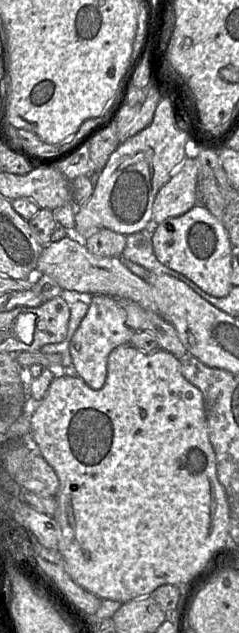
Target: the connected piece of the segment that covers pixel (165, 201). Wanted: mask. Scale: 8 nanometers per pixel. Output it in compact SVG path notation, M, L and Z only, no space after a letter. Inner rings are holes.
M186 157L158 191L152 206L152 221L160 224L192 209L197 204L197 181L197 158Z

